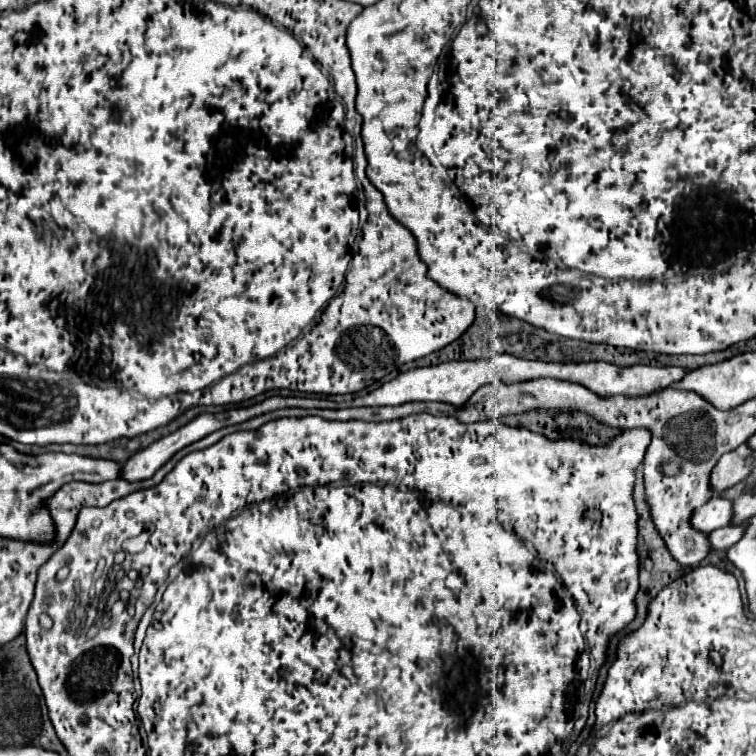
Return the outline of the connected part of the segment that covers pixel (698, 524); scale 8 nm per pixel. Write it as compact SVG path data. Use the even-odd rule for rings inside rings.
M715 495L711 497L711 503L705 503L703 507L695 509L695 515L691 515L691 527L695 527L697 531L703 533L711 533L715 529L721 529L725 525L729 525L733 509L731 509L731 501Z

